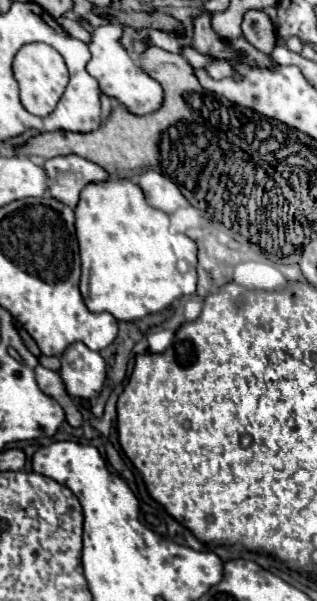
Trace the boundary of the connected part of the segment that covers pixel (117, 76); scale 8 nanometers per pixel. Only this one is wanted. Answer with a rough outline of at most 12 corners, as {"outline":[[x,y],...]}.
{"outline":[[96,28],[86,70],[134,114],[154,112],[162,88],[118,42]]}

